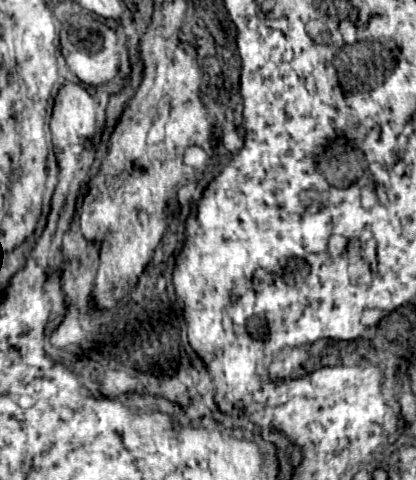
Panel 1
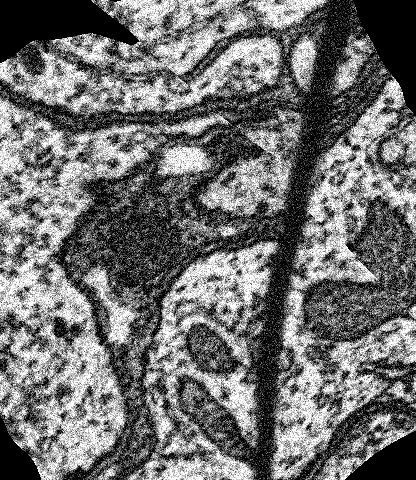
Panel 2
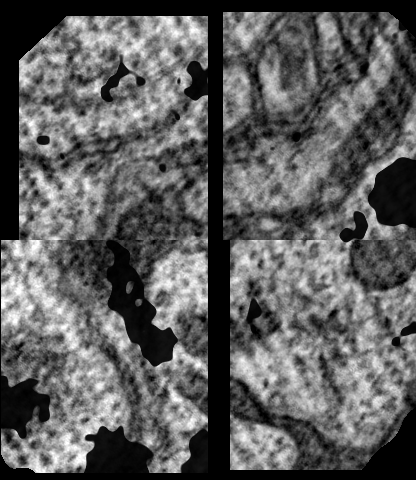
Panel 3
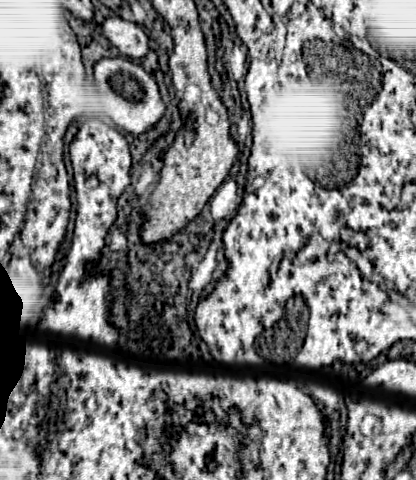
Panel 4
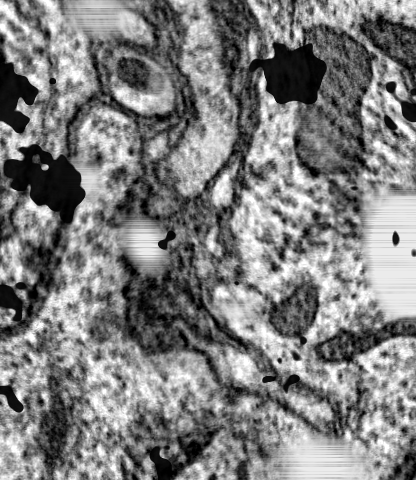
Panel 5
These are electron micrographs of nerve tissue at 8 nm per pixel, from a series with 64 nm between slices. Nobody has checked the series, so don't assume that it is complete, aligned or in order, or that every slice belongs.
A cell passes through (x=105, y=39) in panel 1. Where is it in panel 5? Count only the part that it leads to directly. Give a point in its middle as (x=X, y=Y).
(x=139, y=85)

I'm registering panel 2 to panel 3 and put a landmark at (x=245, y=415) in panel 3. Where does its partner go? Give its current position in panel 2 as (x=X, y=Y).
(x=232, y=450)

